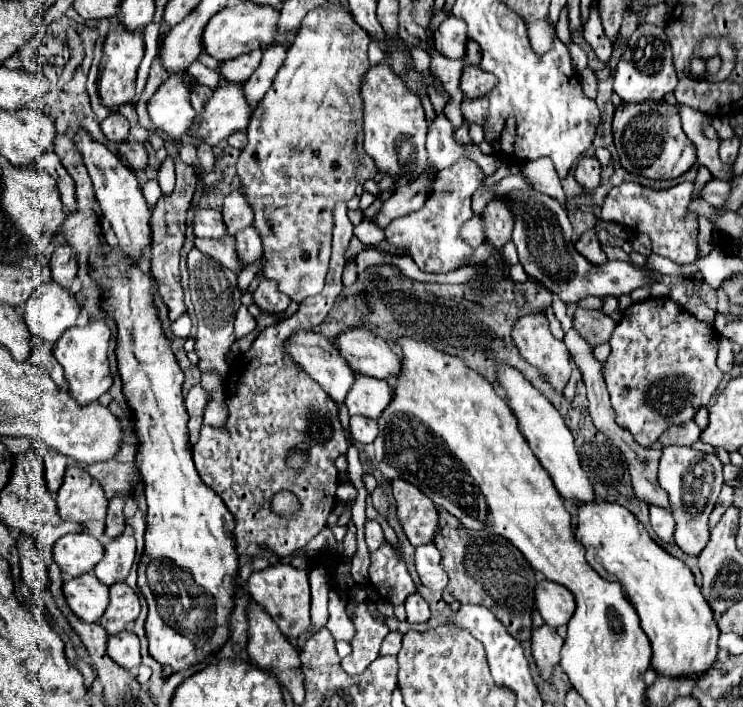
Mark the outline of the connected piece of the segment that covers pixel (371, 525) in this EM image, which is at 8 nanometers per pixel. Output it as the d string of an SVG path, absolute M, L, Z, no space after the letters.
M368 519L364 523L364 539L366 539L366 545L370 551L376 551L384 543L384 533L382 533L382 527L378 521Z

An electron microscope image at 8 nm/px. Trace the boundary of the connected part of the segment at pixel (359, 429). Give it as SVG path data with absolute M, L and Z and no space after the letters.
M362 415L350 417L350 433L352 433L352 439L356 443L368 445L378 435L378 423L374 419L368 419L368 417L362 417Z

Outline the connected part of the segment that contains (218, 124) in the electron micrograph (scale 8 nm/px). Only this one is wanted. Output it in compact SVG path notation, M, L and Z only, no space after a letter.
M224 83L210 97L204 113L200 115L200 127L190 131L202 143L212 147L220 145L236 131L246 131L254 107L246 99L244 83Z

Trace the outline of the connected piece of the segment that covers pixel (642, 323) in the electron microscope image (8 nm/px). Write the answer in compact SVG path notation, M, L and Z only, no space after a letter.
M646 299L642 303L634 303L626 309L622 321L616 325L610 337L610 355L602 369L612 407L616 411L616 421L622 429L630 431L634 441L650 447L658 441L660 433L670 425L680 425L692 421L696 411L704 407L716 393L724 373L720 373L716 365L718 353L718 333L682 309L678 303L664 299Z

